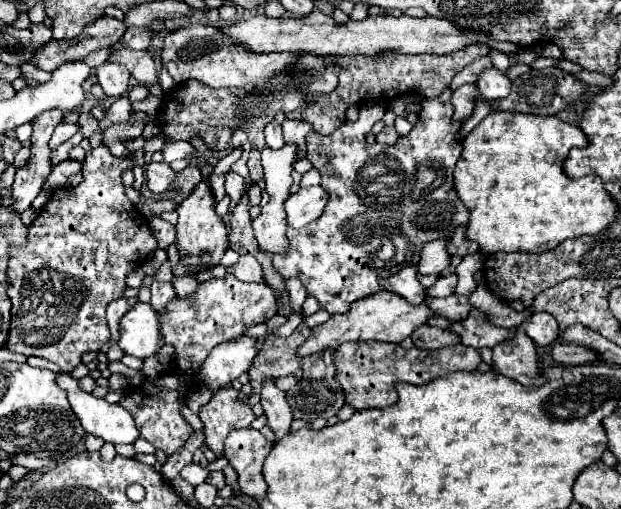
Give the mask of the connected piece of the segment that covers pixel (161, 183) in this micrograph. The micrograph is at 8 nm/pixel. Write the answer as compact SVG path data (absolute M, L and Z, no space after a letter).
M150 163L146 169L146 177L148 177L148 189L160 195L174 181L176 173L170 169L168 163Z

